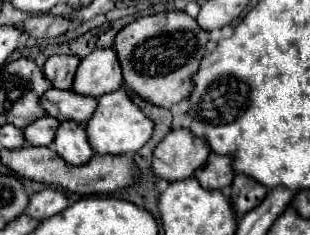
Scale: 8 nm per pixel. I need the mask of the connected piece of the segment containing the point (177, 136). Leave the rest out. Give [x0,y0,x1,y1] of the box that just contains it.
[153,128,209,182]

